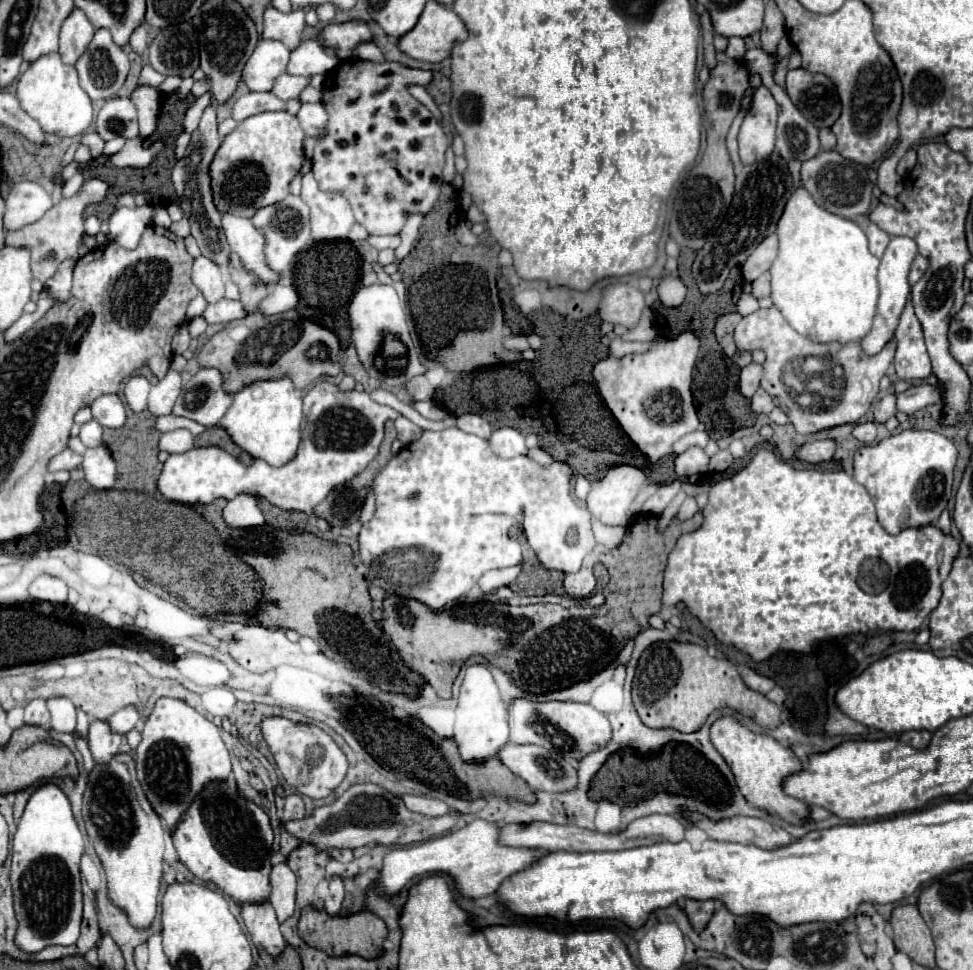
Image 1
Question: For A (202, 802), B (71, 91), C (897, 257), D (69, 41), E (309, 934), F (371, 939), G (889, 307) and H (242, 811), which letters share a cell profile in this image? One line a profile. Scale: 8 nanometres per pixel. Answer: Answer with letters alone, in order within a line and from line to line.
A H
B
C G
D
E F

